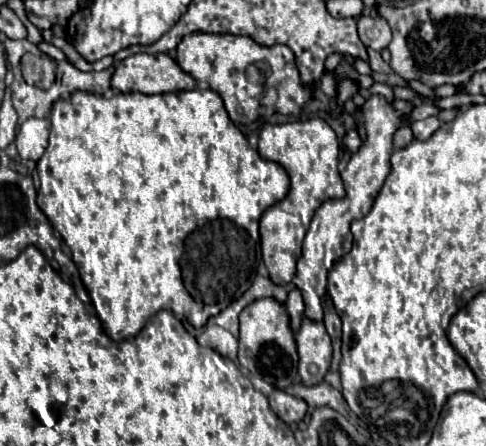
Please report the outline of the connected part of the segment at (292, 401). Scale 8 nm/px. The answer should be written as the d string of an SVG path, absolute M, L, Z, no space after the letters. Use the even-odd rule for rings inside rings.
M275 389L269 395L269 407L285 423L297 423L307 413L307 403L303 399L297 399L297 397L293 397L281 389Z

